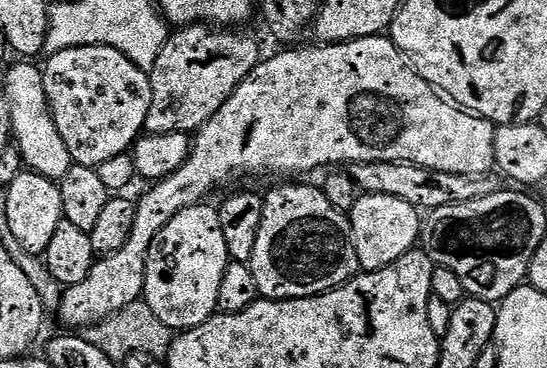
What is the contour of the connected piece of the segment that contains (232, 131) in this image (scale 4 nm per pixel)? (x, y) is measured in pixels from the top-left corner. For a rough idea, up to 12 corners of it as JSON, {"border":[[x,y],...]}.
{"border":[[385,35],[266,56],[62,292],[145,292],[155,235],[236,173],[410,161],[478,179],[493,122]]}

